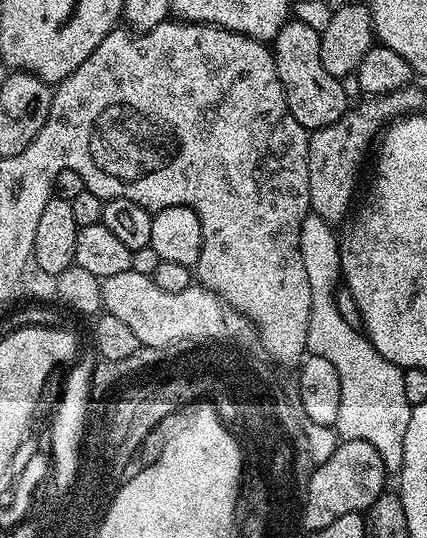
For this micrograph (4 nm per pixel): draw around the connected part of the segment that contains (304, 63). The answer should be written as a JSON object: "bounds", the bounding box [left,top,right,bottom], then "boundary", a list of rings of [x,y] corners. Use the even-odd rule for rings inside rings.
{"bounds":[271,17,351,133],"boundary":[[[293,17],[271,40],[275,69],[285,90],[291,117],[295,117],[295,121],[299,121],[299,125],[303,125],[310,133],[327,125],[335,125],[335,121],[342,119],[351,107],[349,95],[345,92],[345,83],[323,69],[319,55],[320,37],[321,32],[317,27],[313,28],[311,24]]]}

